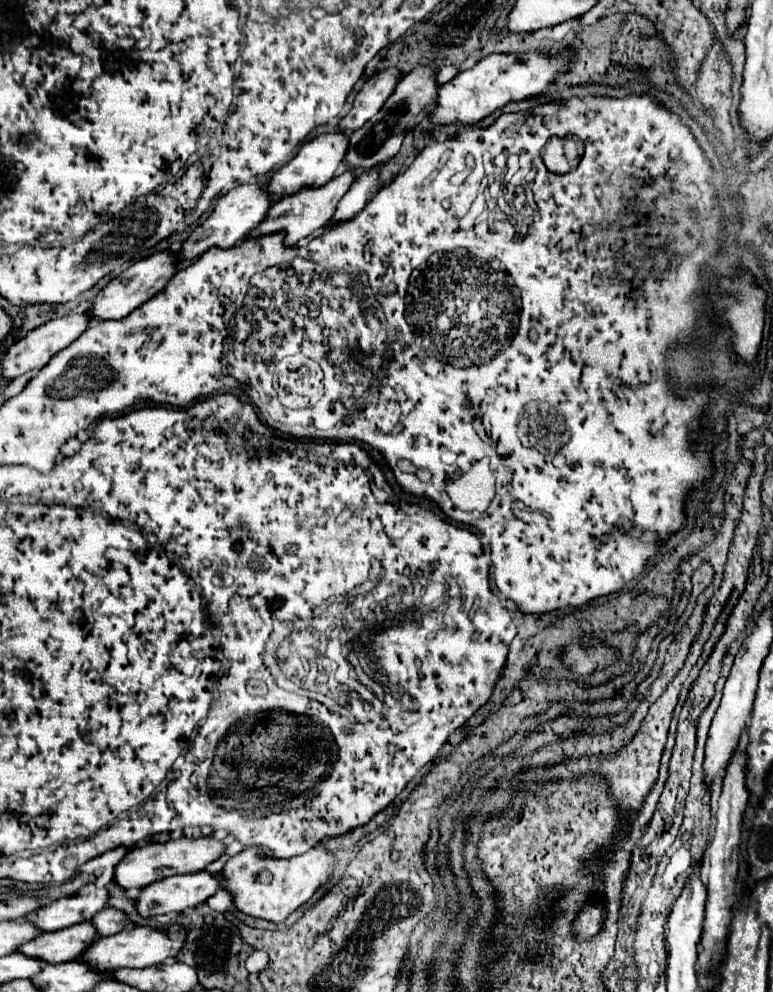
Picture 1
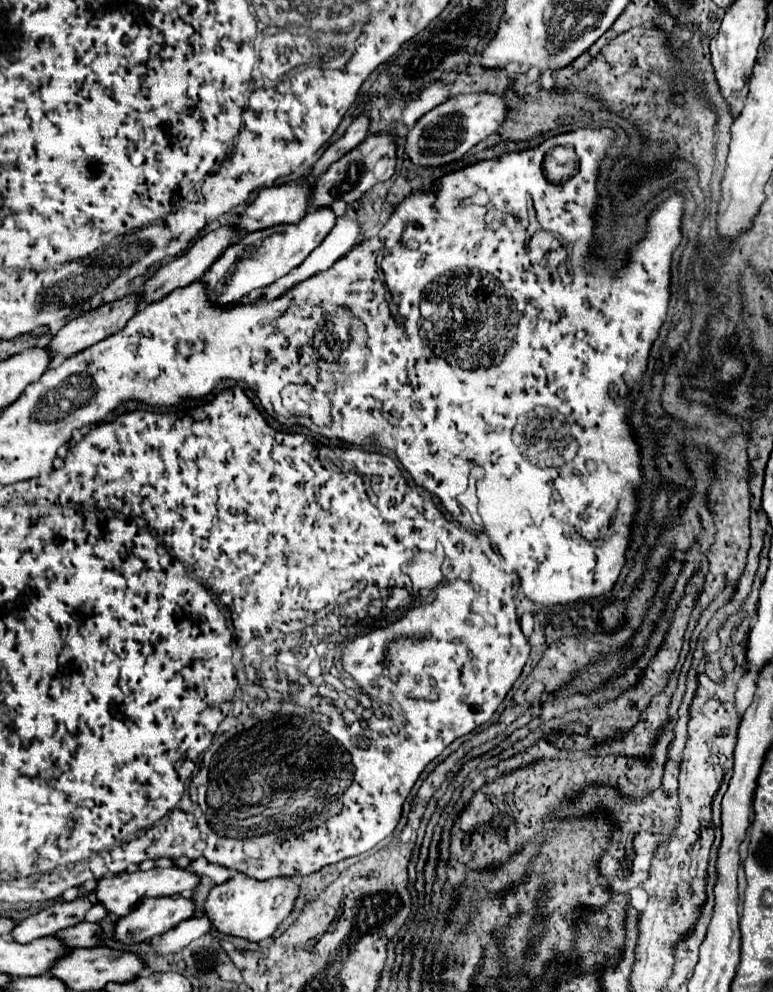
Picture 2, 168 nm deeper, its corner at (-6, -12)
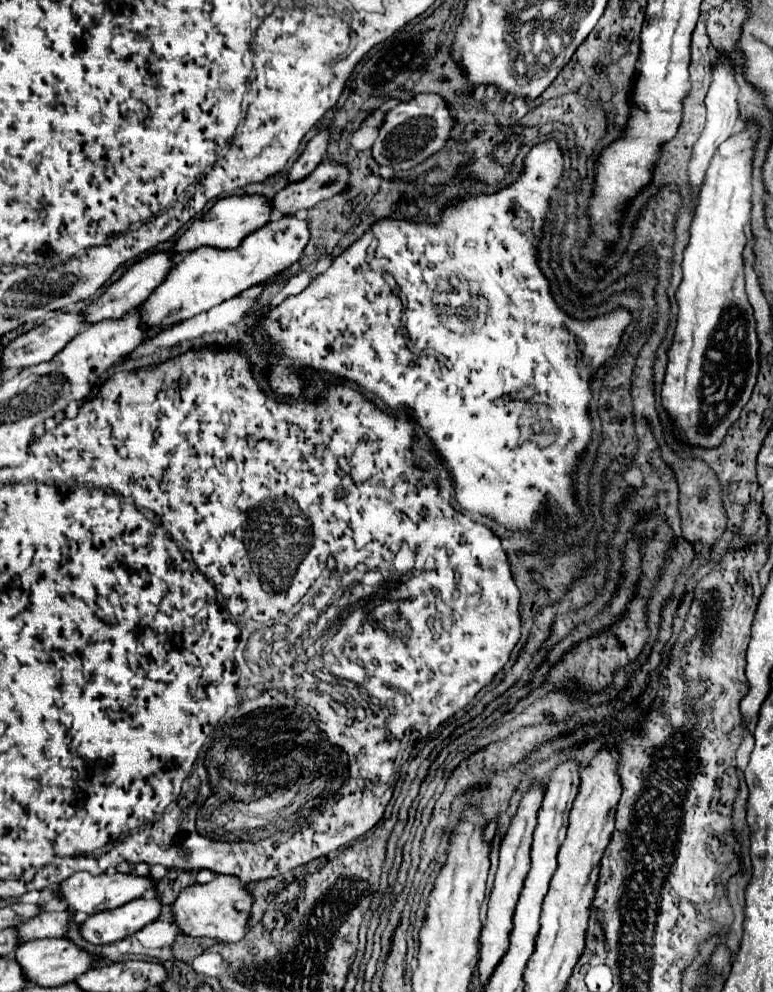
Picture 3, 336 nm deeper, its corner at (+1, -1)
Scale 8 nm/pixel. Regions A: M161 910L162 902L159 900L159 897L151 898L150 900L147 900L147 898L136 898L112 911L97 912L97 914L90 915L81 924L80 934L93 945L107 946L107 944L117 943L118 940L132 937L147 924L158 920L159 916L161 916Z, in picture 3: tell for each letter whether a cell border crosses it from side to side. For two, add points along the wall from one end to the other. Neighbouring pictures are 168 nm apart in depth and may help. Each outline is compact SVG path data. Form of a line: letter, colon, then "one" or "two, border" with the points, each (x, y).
A: one

